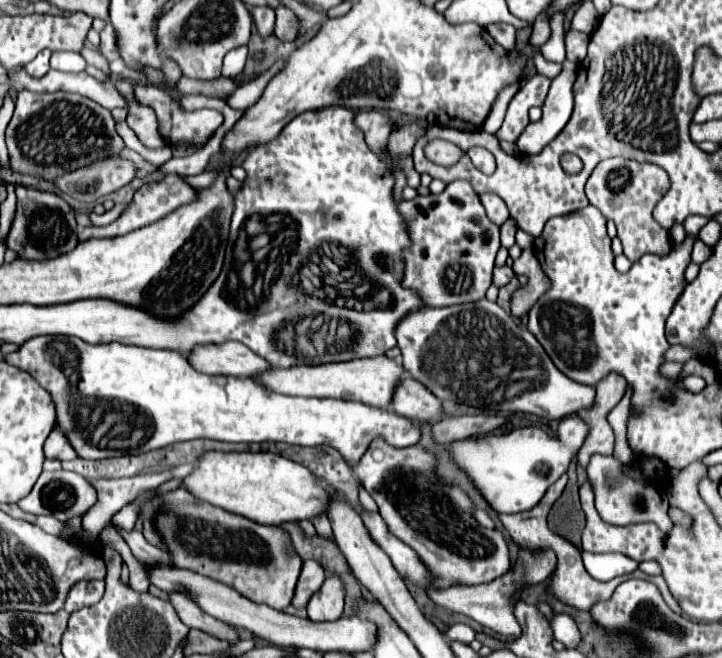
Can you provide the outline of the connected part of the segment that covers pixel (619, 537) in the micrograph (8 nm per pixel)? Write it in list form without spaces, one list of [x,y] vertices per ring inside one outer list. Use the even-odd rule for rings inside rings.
[[[587,479],[581,489],[579,489],[579,495],[581,495],[581,509],[585,513],[585,529],[583,529],[583,549],[585,551],[591,551],[591,553],[623,553],[623,555],[629,555],[631,559],[635,561],[651,561],[655,559],[661,551],[663,551],[663,543],[665,543],[665,533],[657,529],[655,523],[637,523],[637,525],[625,525],[625,527],[613,527],[613,525],[607,525],[603,519],[599,519],[597,515],[597,509],[593,505],[593,487],[591,487],[591,481]]]

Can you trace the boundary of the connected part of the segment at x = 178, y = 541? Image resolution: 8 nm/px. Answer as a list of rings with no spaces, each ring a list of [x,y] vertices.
[[[185,489],[163,495],[163,509],[155,523],[177,567],[221,581],[253,603],[265,603],[277,611],[283,611],[291,603],[301,559],[289,549],[289,537],[279,527],[261,525],[243,515],[199,503]]]

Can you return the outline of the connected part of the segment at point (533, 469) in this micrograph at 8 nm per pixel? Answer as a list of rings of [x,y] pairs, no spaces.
[[[565,417],[559,423],[559,433],[557,437],[549,437],[543,429],[539,427],[523,427],[523,429],[513,429],[505,435],[485,435],[477,439],[459,439],[453,441],[449,447],[451,461],[471,479],[473,487],[483,495],[483,499],[489,503],[489,507],[497,513],[521,513],[533,509],[549,485],[553,485],[569,467],[569,461],[573,455],[579,451],[587,435],[587,425],[579,417]]]

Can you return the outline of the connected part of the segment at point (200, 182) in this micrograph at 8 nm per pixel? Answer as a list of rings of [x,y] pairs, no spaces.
[[[211,169],[211,171],[199,173],[199,175],[195,175],[195,177],[185,177],[185,181],[187,181],[189,185],[193,185],[193,187],[209,187],[209,185],[213,183],[215,175],[217,175],[217,171]]]

